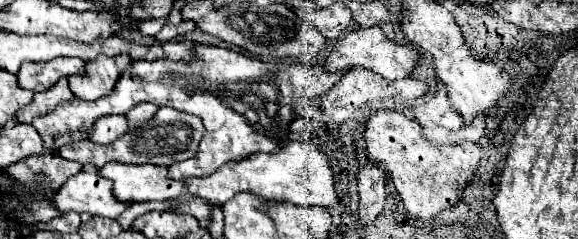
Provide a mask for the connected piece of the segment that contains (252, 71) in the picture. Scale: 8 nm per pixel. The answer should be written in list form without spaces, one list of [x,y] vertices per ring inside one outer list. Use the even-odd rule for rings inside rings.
[[[199,45],[197,61],[131,61],[129,69],[125,69],[117,79],[113,93],[107,93],[97,101],[81,101],[73,97],[73,101],[57,105],[53,113],[37,117],[31,125],[41,135],[45,151],[57,151],[61,145],[87,139],[99,117],[123,115],[141,101],[197,115],[205,127],[199,151],[191,159],[169,167],[169,177],[181,181],[187,177],[205,177],[217,171],[223,163],[243,159],[259,151],[279,151],[289,143],[287,127],[297,101],[309,93],[323,95],[335,83],[337,75],[325,73],[321,65],[309,67],[303,63],[259,61],[225,47]]]

